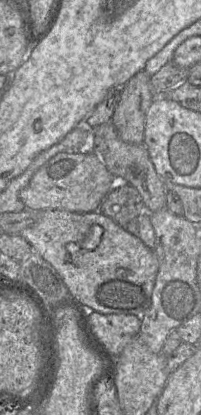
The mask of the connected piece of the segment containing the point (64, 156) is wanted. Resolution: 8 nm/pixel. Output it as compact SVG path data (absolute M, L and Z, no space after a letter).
M93 151L60 152L41 166L19 193L25 208L61 209L87 213L97 211L103 198L116 185L102 159Z

